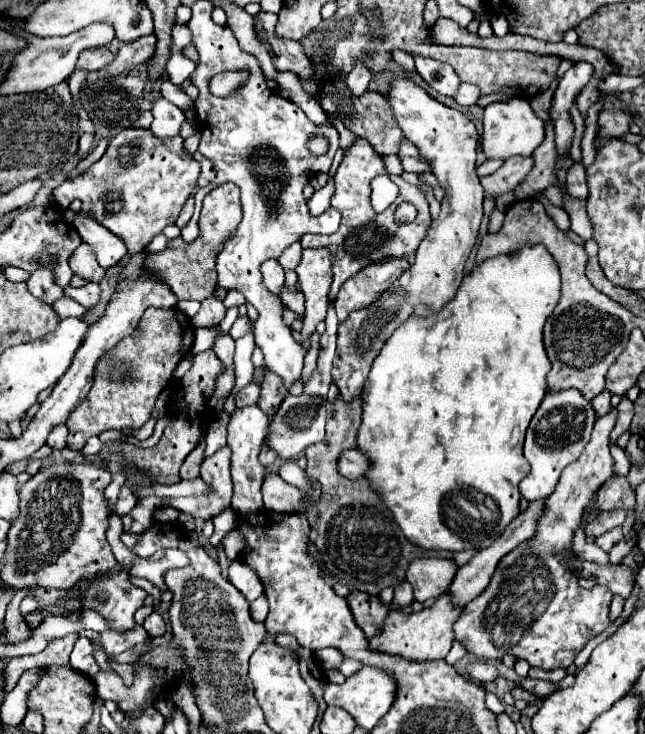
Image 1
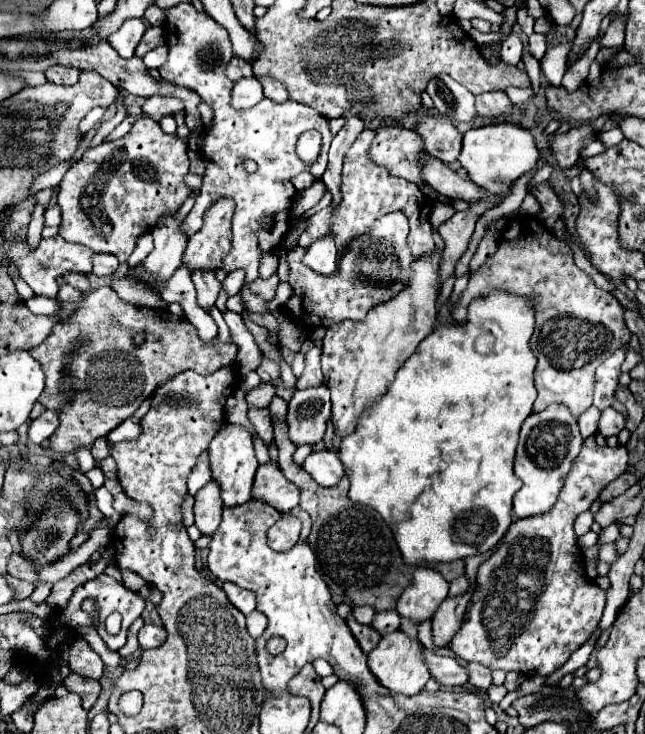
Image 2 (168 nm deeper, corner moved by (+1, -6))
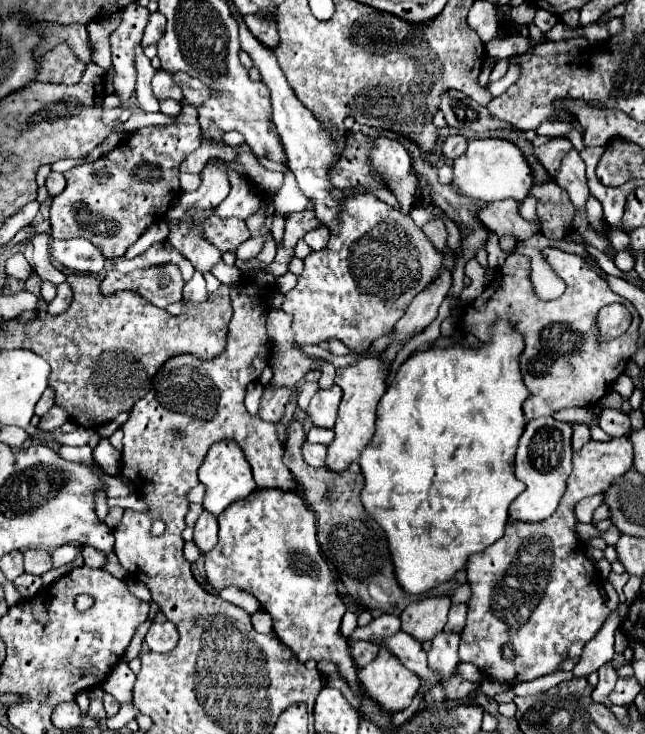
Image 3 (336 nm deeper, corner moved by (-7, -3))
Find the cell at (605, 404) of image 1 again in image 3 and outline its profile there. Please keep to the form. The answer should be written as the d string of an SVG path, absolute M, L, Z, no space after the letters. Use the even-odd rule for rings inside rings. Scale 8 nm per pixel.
M574 425L574 451L578 451L584 443L590 441L590 427L588 425Z

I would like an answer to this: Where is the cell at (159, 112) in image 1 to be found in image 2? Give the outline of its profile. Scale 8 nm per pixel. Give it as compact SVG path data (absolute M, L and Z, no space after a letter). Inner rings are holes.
M150 96L142 106L144 114L154 120L160 120L162 116L174 114L176 110L182 110L182 108L184 104L180 102L180 98L174 98L174 96Z

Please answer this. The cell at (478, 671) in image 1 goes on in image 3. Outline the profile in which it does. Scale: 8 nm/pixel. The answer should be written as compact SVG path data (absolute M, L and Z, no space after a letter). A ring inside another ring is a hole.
M400 631L398 635L392 635L388 639L370 639L374 643L384 643L410 671L414 671L426 685L436 685L440 683L440 675L436 675L430 667L428 667L428 659L426 659L426 651L422 647L422 643L418 639L412 639L412 635Z

